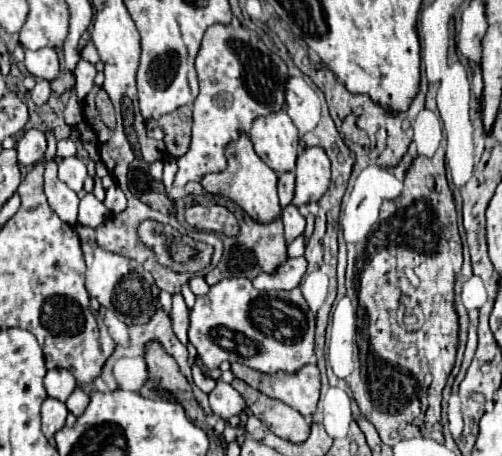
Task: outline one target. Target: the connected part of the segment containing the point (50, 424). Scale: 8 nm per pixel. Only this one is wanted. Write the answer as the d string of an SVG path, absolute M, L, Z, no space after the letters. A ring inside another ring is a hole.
M47 398L41 406L41 424L43 424L43 434L47 438L53 438L53 434L65 426L65 418L67 418L67 408L63 402L55 400L55 398Z

